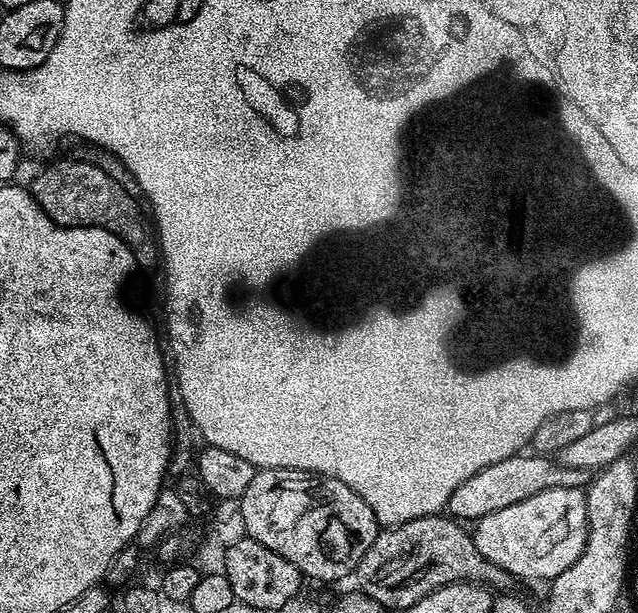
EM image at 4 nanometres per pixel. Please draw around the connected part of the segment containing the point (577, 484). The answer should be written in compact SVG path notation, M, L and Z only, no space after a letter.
M527 455L501 459L501 463L493 463L477 471L477 475L469 475L469 479L465 479L465 483L461 483L461 487L457 487L457 491L453 491L453 495L447 500L446 512L460 522L474 523L485 515L493 515L505 507L513 507L513 503L521 503L521 499L530 499L531 496L546 489L553 487L577 489L588 484L588 470L570 469L547 455L523 456Z

